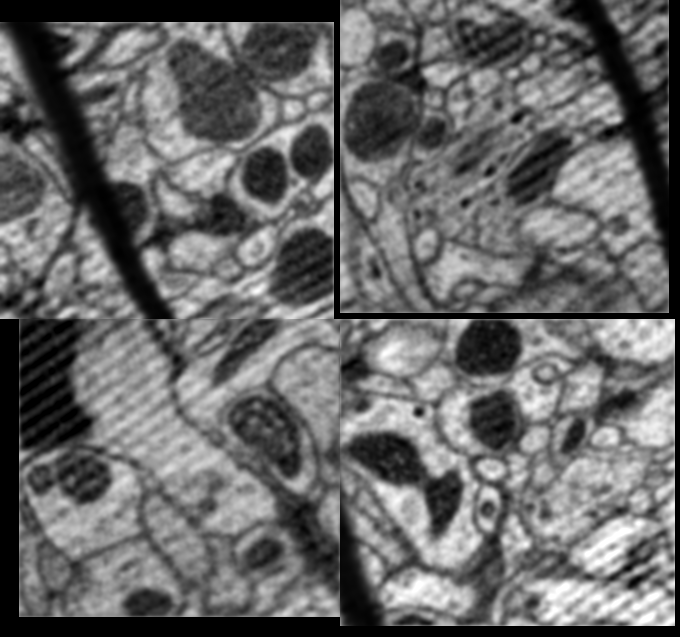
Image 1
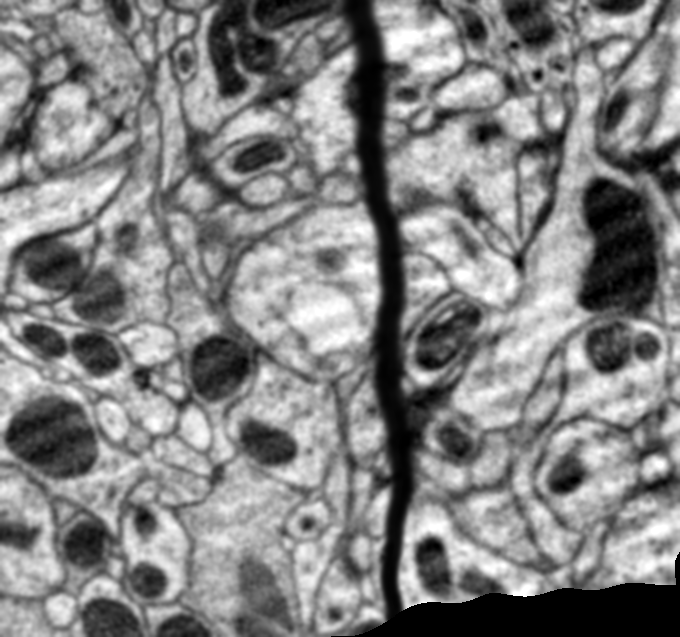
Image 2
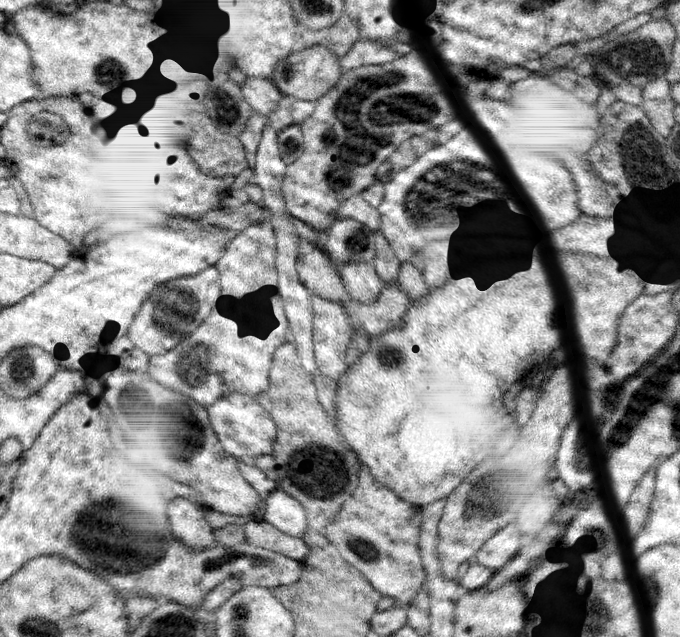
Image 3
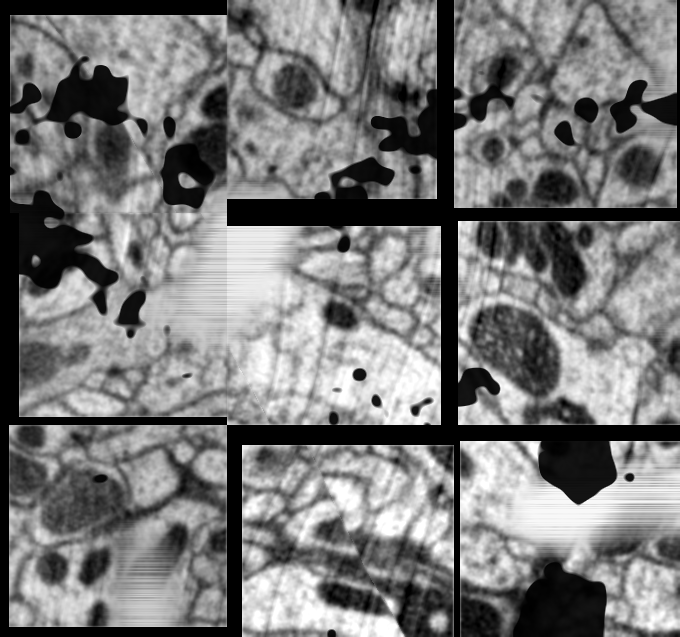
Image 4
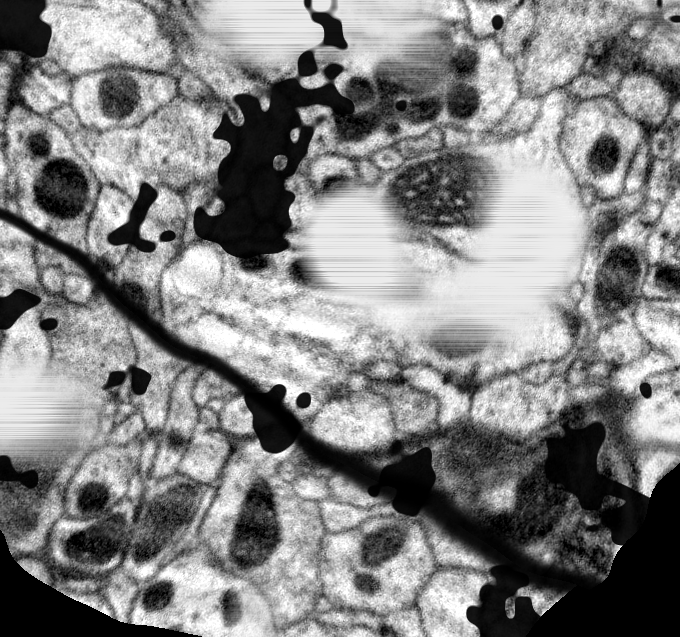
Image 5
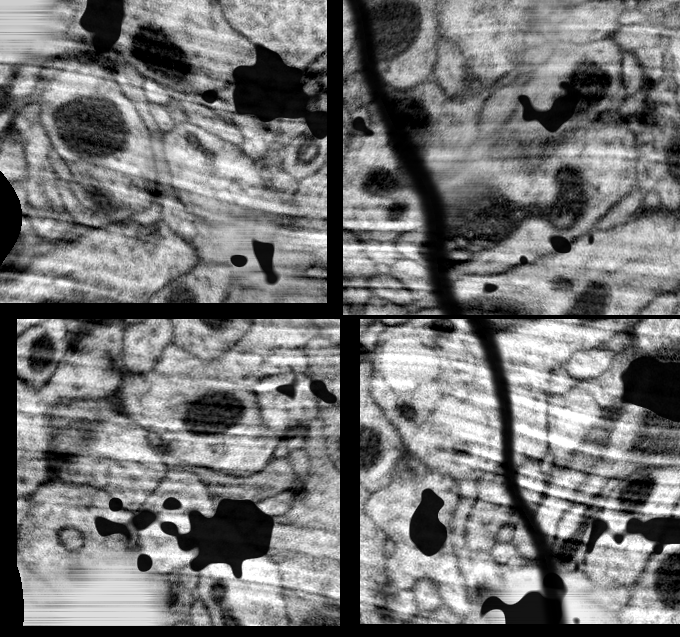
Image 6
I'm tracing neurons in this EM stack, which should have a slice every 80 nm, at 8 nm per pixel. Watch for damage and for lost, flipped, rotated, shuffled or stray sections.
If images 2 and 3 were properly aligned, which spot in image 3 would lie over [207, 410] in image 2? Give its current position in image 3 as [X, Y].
[299, 502]

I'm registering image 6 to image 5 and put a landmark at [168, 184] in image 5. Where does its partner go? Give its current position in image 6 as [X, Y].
[315, 335]

